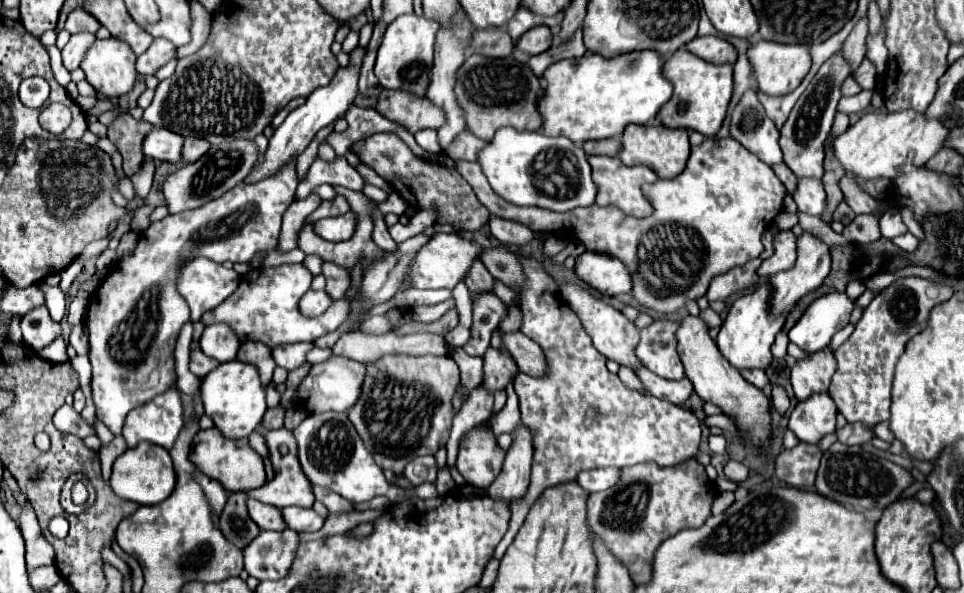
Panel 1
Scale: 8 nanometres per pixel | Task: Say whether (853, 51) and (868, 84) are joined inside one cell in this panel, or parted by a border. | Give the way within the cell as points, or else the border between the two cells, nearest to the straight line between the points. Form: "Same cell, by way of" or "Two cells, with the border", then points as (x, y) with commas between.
Two cells, with the border (852, 74), (855, 73), (855, 70), (859, 68), (861, 62), (863, 62), (863, 60), (866, 57)

